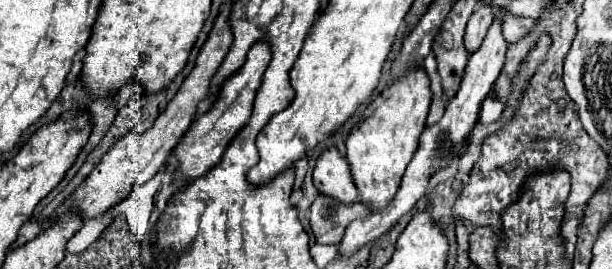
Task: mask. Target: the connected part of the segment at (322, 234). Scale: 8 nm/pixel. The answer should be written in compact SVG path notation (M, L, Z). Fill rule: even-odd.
M318 196L310 206L310 226L318 244L338 244L346 226L358 216L370 214L360 202L342 206L328 196Z

